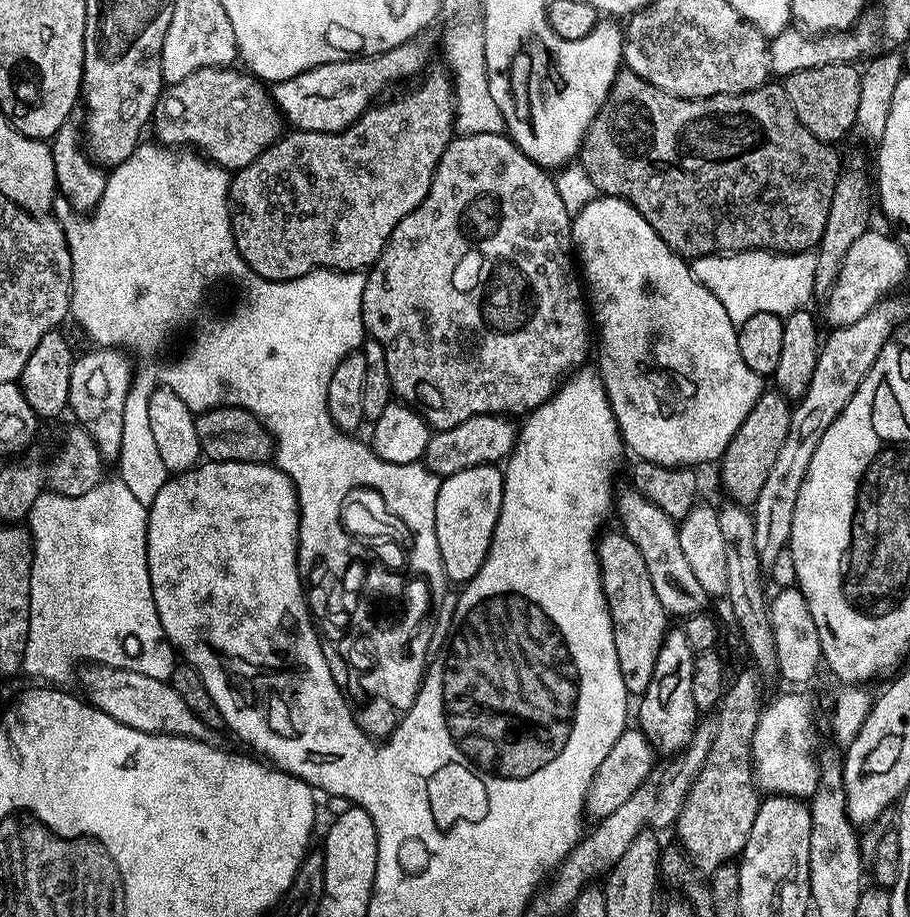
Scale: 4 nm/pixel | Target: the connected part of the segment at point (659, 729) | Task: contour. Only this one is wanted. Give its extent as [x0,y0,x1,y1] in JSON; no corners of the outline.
[638,627,698,754]

